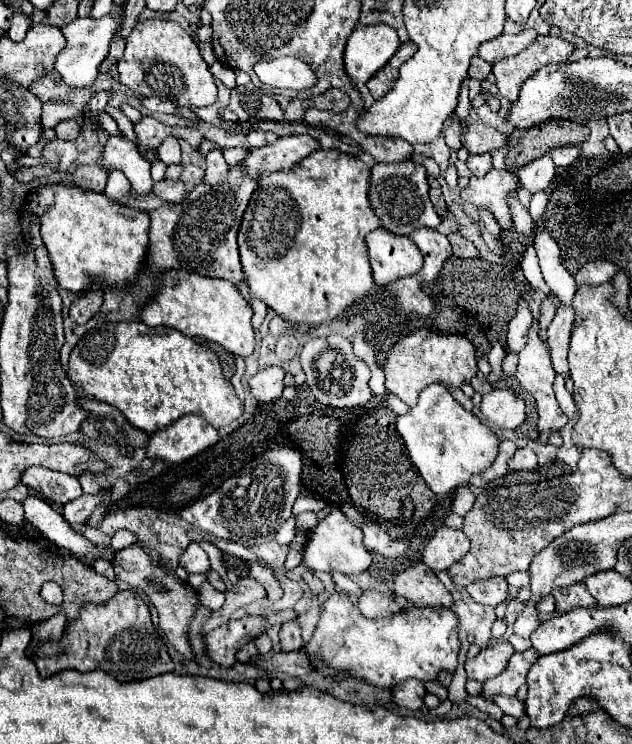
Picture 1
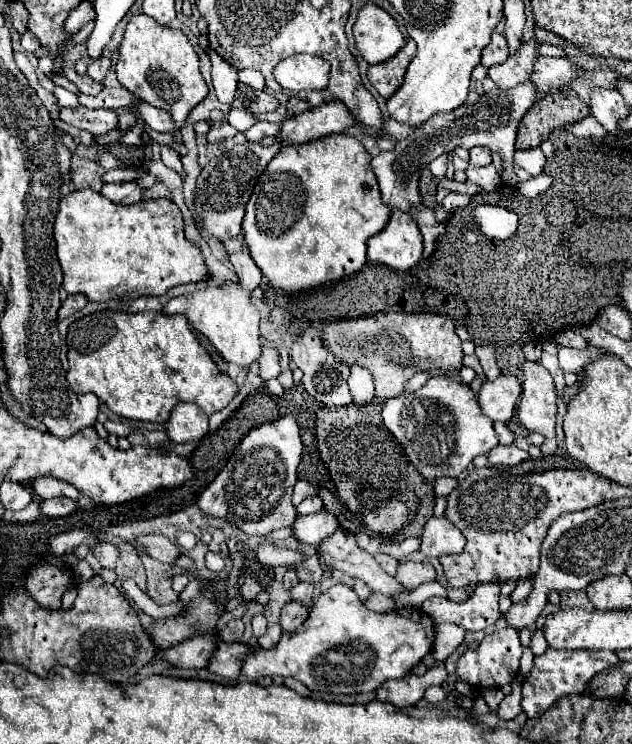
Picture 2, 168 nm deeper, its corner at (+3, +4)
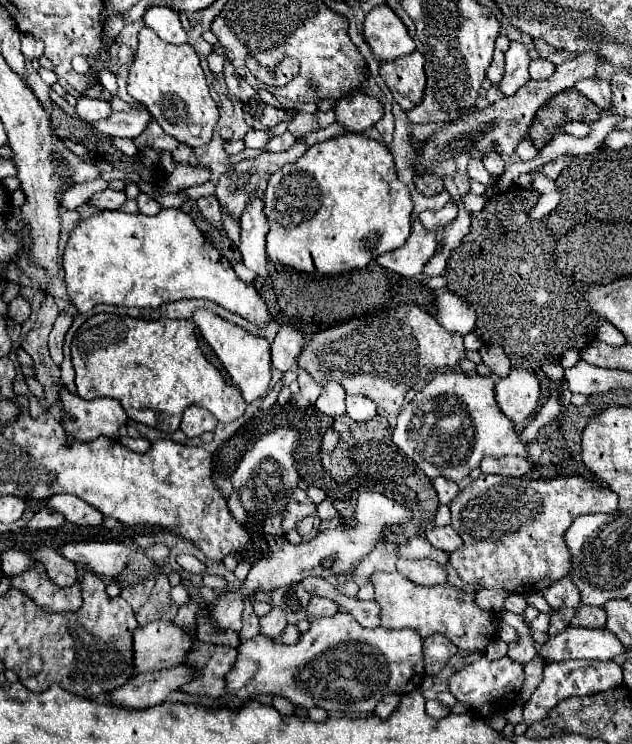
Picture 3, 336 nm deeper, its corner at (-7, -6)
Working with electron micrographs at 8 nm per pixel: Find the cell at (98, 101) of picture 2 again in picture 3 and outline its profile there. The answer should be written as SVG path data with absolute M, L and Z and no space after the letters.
M79 96L77 98L77 106L75 106L75 114L79 120L85 122L97 122L103 120L111 114L111 106L105 100L95 100L95 98L87 98L87 96Z

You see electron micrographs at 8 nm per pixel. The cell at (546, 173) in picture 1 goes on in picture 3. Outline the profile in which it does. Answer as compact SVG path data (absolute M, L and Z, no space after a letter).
M523 138L523 142L519 142L519 146L515 148L515 152L519 154L521 160L533 160L539 150L535 148L535 144L529 138Z

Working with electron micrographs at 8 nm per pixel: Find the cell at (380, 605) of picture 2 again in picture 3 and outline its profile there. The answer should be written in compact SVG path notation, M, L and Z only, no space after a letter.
M343 595L342 608L346 609L365 628L375 628L381 623L381 608L376 601L363 601Z

